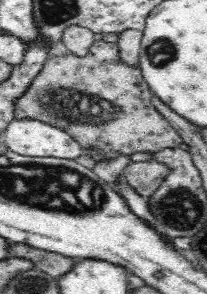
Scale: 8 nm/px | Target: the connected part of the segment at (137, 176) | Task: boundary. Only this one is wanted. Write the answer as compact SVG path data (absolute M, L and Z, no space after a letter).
M152 160L152 162L132 162L130 166L124 168L122 174L128 178L128 182L136 188L136 192L142 198L150 198L156 190L162 188L162 184L168 180L172 172L174 170L168 168L166 164Z

